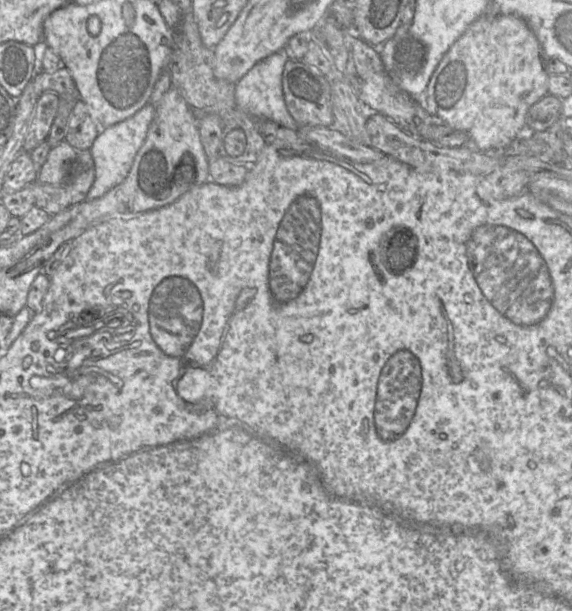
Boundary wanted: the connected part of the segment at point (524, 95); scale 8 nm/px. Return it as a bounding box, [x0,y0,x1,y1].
[422,16,549,151]

